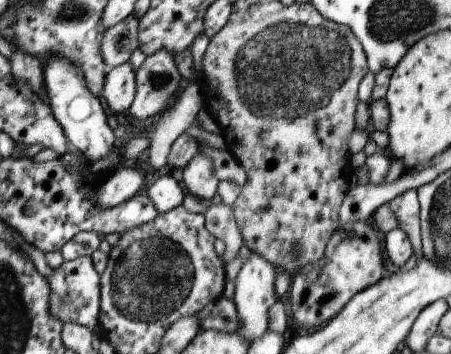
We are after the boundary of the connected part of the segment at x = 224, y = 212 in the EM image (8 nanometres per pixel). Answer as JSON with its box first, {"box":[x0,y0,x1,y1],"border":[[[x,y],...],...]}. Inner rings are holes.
{"box":[204,203,243,264],"border":[[[221,203],[210,205],[204,211],[205,229],[216,239],[224,243],[224,251],[220,258],[224,264],[229,263],[238,255],[239,247],[243,245],[241,234],[234,222],[232,206]]]}

